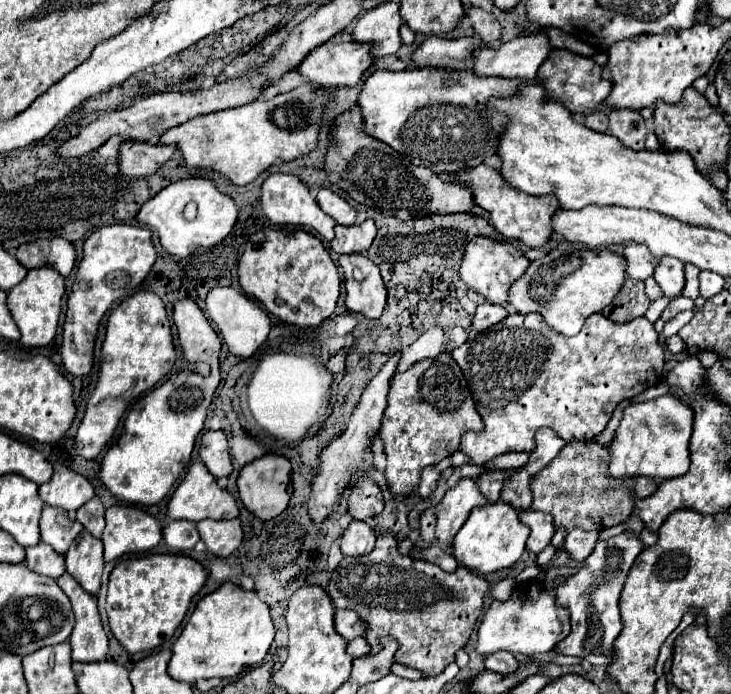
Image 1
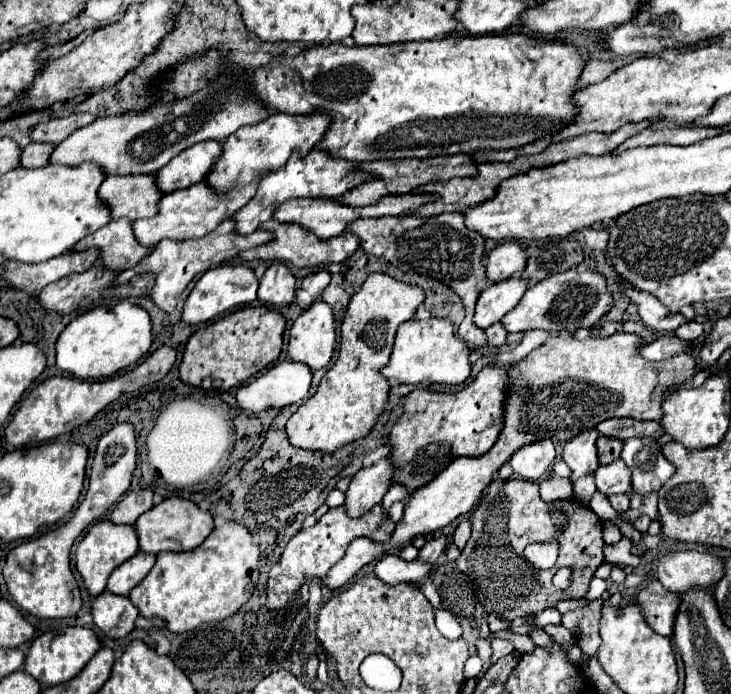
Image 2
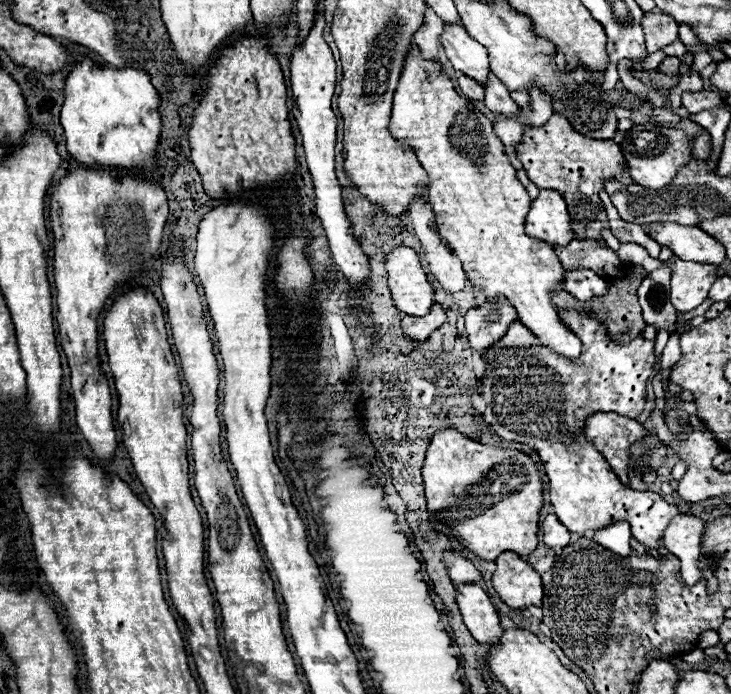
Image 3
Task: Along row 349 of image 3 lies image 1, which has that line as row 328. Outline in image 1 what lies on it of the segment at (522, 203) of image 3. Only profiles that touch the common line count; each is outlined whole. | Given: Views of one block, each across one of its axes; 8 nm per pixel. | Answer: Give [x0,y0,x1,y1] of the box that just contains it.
[508,246,624,336]

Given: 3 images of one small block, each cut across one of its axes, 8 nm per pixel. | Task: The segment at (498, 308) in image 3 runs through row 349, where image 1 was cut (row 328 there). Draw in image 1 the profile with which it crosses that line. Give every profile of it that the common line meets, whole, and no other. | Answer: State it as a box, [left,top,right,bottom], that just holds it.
[472,304,508,332]

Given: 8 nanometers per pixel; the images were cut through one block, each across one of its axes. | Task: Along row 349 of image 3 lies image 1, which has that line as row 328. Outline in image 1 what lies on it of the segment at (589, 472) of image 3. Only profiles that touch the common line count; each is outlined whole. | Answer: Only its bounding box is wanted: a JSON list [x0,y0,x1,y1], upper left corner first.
[452,314,664,464]

